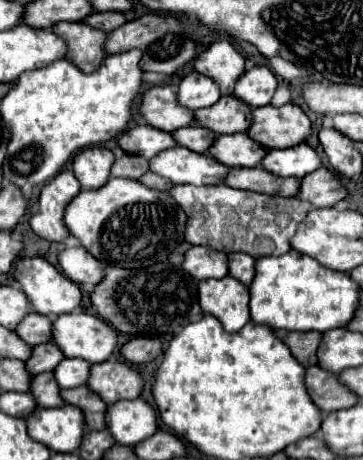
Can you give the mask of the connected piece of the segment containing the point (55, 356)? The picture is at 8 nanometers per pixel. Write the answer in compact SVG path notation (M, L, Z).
M43 343L43 345L33 347L33 355L27 361L27 369L33 375L45 373L45 371L53 371L63 361L63 357L65 355L61 353L61 349L55 343Z

